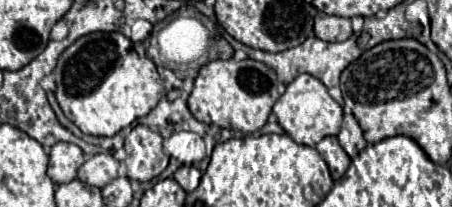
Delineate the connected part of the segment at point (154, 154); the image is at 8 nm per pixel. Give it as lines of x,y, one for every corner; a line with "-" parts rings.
134,126
124,142
126,174
130,180
150,182
168,166
168,156
162,150
162,136
148,126

